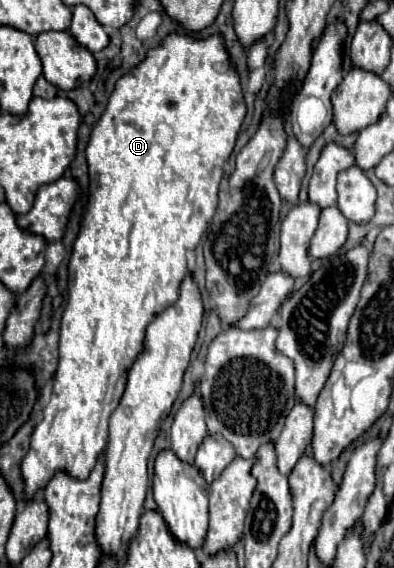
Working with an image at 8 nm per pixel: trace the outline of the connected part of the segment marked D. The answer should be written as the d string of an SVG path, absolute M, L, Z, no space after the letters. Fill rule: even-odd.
M169 33L159 47L153 47L147 51L145 59L135 65L129 73L125 73L117 85L115 91L109 97L107 109L101 115L99 123L95 125L93 133L91 133L91 141L87 145L87 163L89 163L89 201L85 207L85 215L83 215L83 223L81 223L81 231L73 243L73 251L71 251L71 261L69 261L69 301L67 307L63 311L63 319L61 319L61 339L59 339L59 367L53 379L53 393L51 399L47 403L47 407L43 409L43 419L37 423L33 435L31 435L31 449L25 455L23 463L21 463L21 471L23 471L23 479L25 479L25 489L27 489L27 497L33 497L33 493L41 487L47 485L47 481L57 473L57 471L67 471L69 475L77 477L77 479L87 479L91 469L97 463L97 455L105 449L107 445L107 425L109 425L109 417L115 411L115 407L121 401L121 395L125 391L125 383L127 383L127 371L133 365L135 357L139 355L139 351L143 349L143 337L145 337L145 327L149 325L149 321L157 315L157 311L163 311L165 307L169 307L175 299L177 299L177 289L179 283L183 281L185 273L187 273L187 251L195 249L203 231L207 229L207 223L213 219L215 207L217 207L217 189L219 189L219 181L223 177L223 163L229 159L229 155L233 153L235 147L235 139L239 135L241 123L247 115L247 107L243 101L243 87L241 87L241 79L237 73L235 63L231 61L231 55L225 47L225 39L223 35L211 35L207 39L197 39L193 35L183 35L183 33Z

